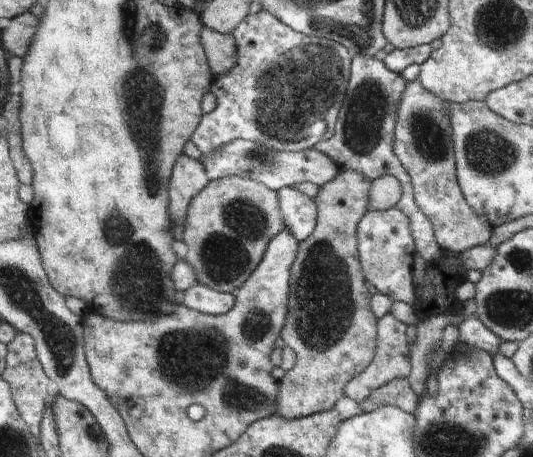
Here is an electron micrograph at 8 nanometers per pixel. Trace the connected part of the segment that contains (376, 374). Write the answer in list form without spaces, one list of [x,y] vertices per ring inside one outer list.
[[[390,313],[379,319],[379,333],[377,334],[376,357],[373,358],[368,369],[361,375],[353,378],[347,386],[344,387],[344,396],[351,397],[357,402],[367,400],[372,391],[378,387],[384,386],[385,383],[392,382],[399,377],[408,377],[412,371],[409,363],[409,345],[405,339],[405,323],[397,321]]]

